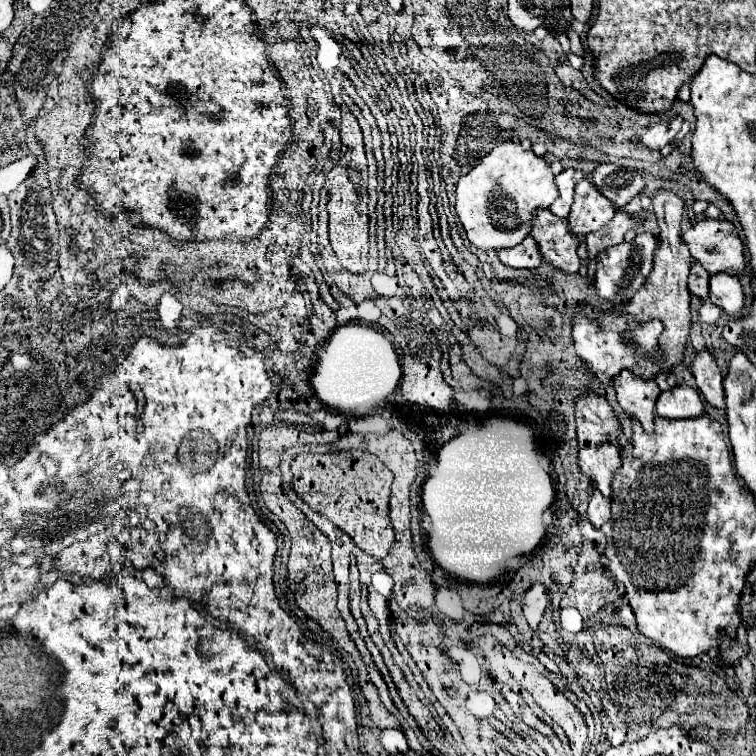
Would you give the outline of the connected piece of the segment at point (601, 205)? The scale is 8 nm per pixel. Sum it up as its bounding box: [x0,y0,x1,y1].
[568,178,614,236]

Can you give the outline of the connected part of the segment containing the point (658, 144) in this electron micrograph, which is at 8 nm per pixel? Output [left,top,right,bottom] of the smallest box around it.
[642,116,682,150]

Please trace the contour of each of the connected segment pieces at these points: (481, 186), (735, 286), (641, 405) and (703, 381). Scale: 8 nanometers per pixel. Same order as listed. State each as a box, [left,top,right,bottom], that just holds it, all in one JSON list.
[[454,140,558,250],[710,274,746,318],[614,372,660,432],[692,348,724,410]]

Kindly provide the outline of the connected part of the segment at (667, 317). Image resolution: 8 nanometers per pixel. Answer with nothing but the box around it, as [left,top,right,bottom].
[622,188,692,372]

